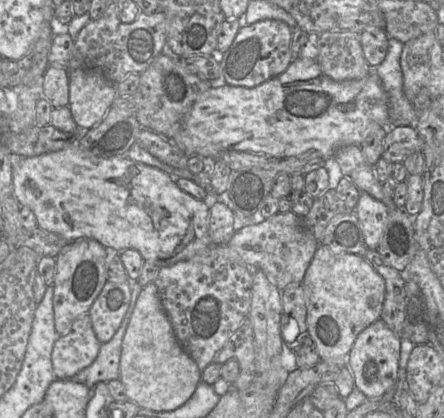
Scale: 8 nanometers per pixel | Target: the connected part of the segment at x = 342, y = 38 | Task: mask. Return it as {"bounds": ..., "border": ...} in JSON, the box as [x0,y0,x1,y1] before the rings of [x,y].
{"bounds":[317,31,371,81],"border":[[[327,31],[319,34],[317,62],[334,81],[357,80],[371,73],[363,54],[360,33]]]}

